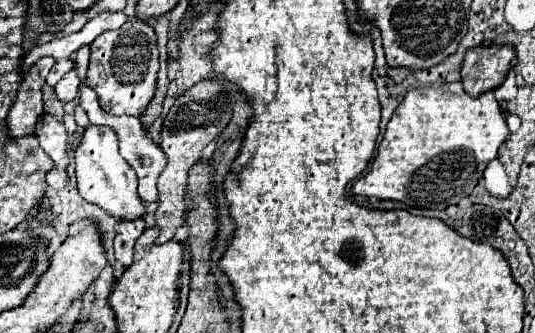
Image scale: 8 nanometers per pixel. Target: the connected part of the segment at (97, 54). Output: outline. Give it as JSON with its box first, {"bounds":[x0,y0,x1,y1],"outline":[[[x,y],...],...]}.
{"bounds":[87,20,159,116],"outline":[[[127,20],[119,30],[103,32],[91,44],[91,60],[87,80],[97,92],[101,108],[109,114],[139,116],[151,102],[157,88],[159,50],[155,30],[143,20]]]}

